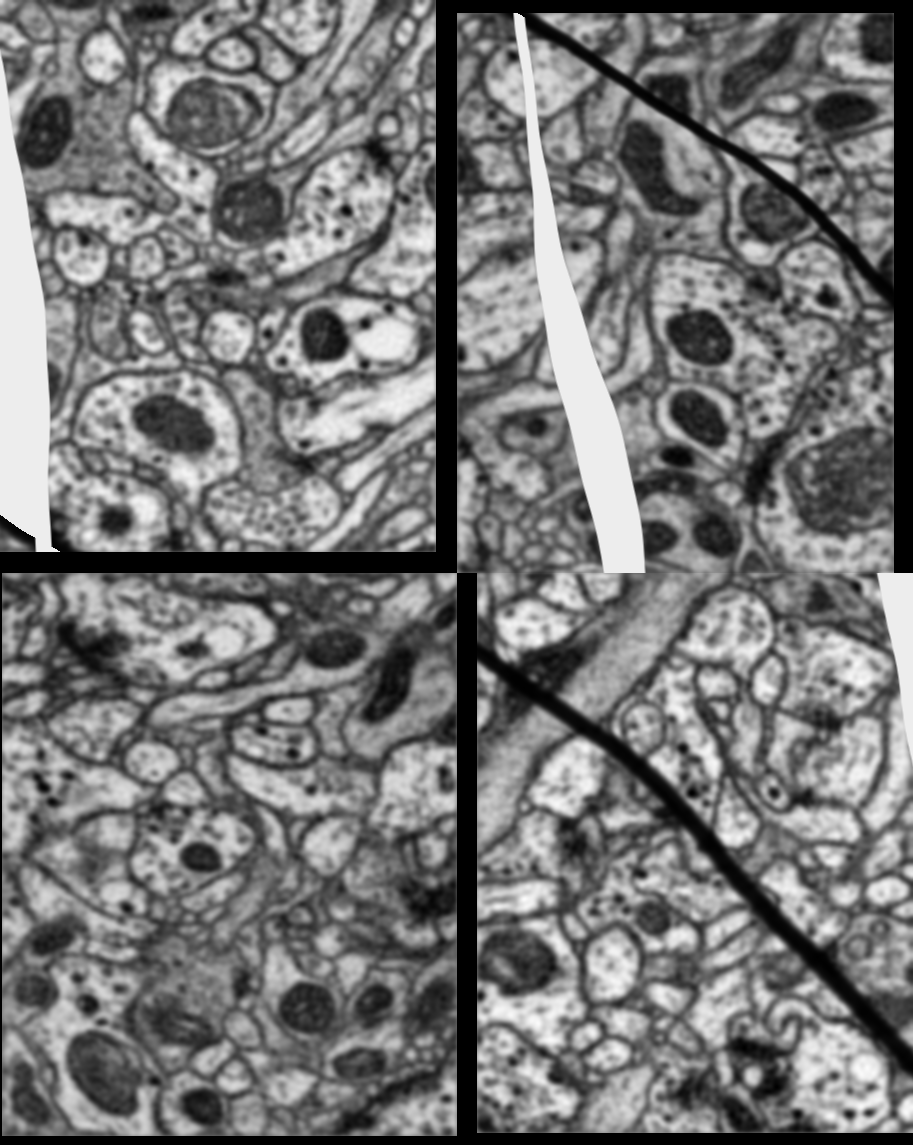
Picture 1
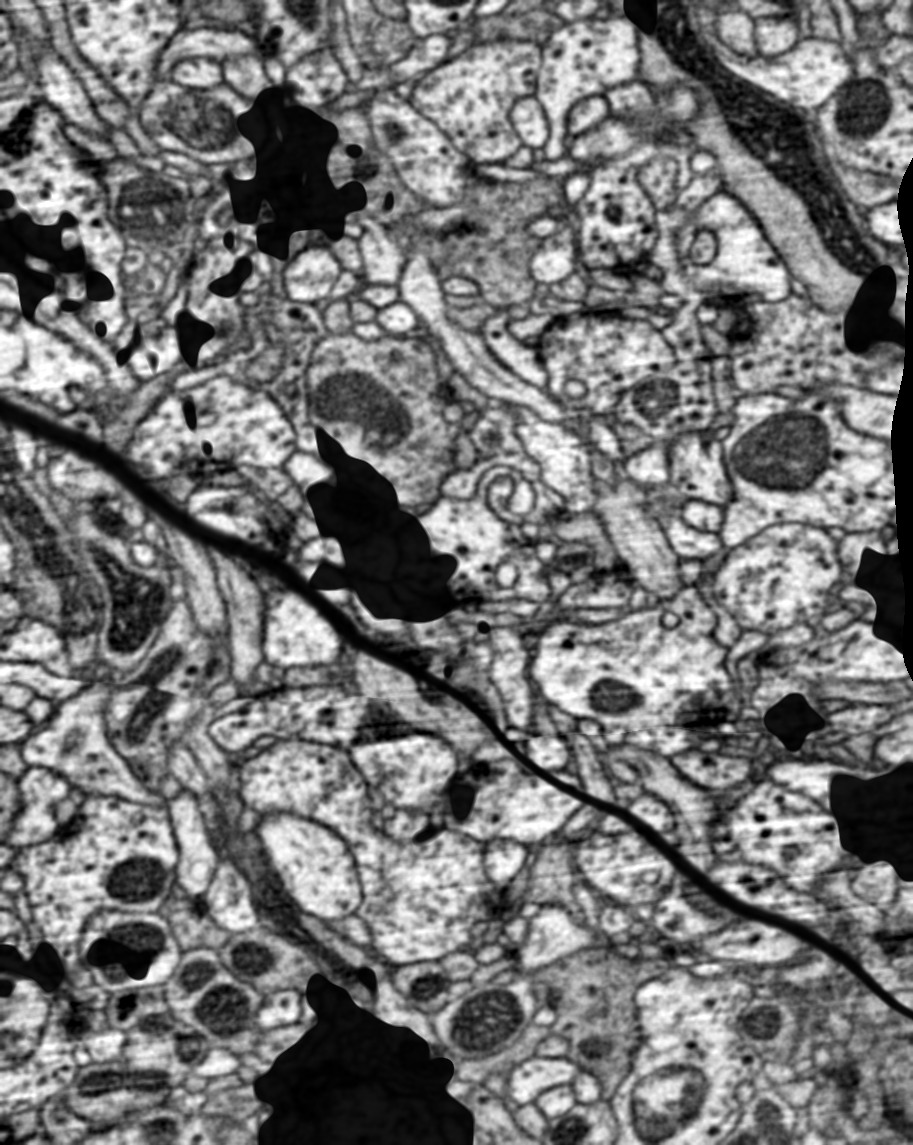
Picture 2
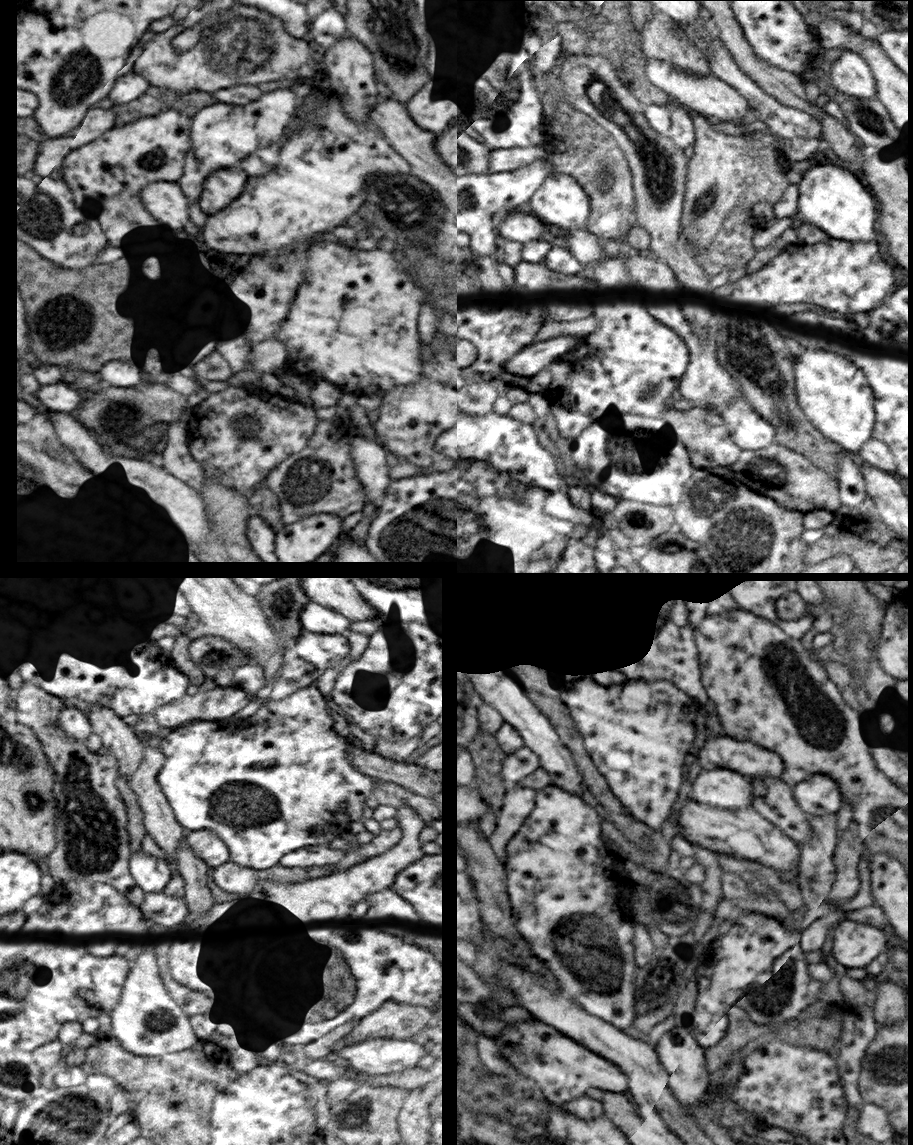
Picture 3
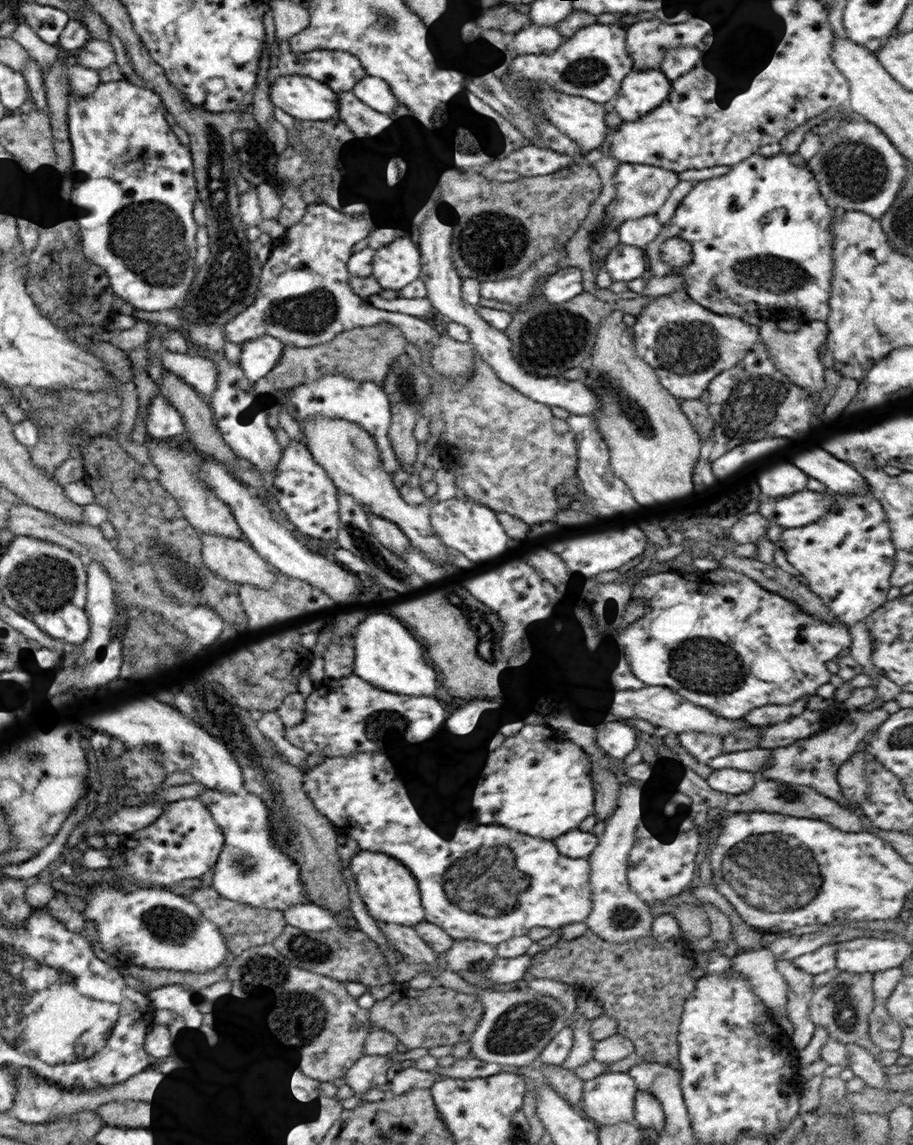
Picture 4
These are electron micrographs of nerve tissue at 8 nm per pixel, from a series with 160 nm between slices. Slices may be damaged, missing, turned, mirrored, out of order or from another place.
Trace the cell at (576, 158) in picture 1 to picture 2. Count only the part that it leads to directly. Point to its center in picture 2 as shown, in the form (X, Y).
(245, 607)

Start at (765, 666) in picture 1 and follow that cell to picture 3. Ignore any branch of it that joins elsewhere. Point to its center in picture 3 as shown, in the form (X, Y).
(166, 201)

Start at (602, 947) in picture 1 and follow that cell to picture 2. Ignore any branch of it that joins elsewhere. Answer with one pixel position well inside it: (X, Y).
(697, 467)

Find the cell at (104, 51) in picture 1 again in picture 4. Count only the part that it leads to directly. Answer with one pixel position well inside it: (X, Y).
(373, 91)

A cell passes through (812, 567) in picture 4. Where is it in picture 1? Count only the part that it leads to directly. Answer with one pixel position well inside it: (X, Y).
(505, 1087)

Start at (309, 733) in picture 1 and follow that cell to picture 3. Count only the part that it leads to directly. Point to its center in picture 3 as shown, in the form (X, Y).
(158, 907)

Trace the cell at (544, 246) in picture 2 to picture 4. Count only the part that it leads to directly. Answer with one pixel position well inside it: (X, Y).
(625, 263)

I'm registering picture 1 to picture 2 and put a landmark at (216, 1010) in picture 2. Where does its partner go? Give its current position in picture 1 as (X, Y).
(564, 472)

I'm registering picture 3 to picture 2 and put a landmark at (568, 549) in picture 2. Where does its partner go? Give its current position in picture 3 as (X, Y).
(190, 651)

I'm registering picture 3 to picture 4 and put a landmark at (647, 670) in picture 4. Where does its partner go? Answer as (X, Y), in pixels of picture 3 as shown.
(185, 813)

